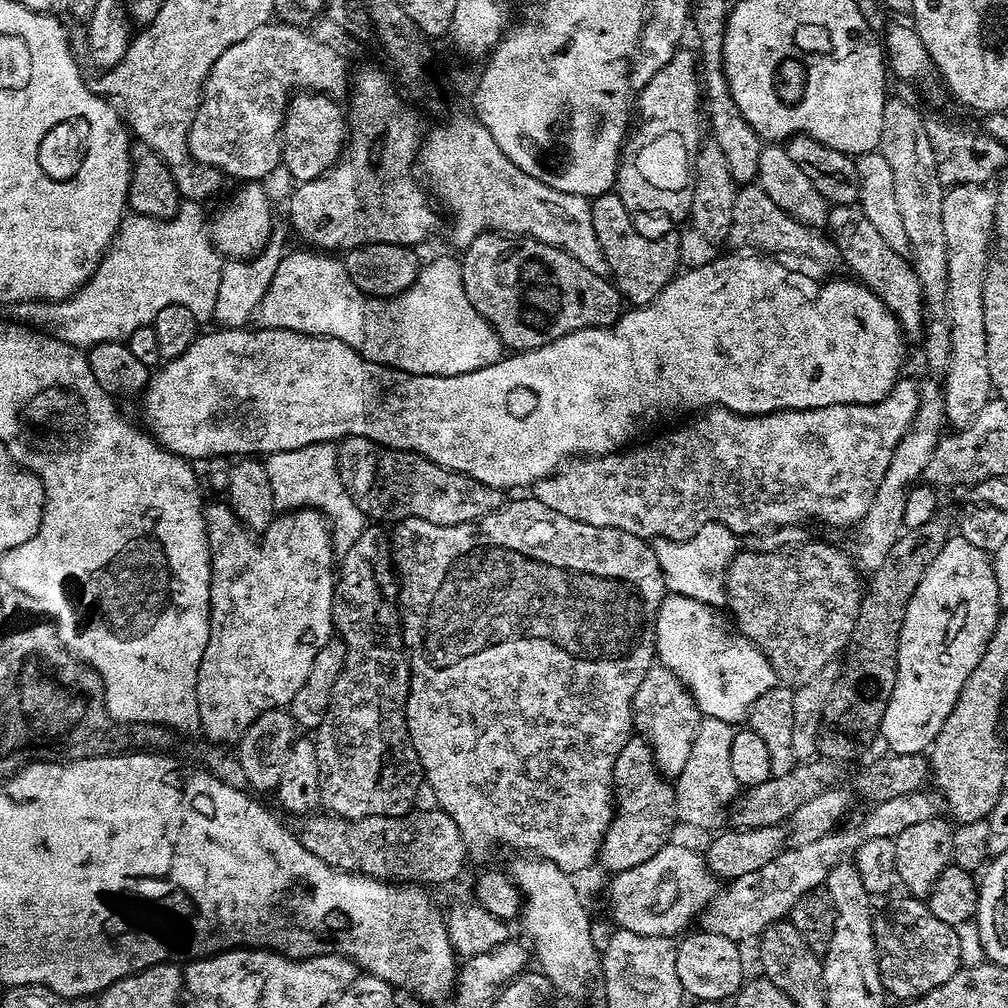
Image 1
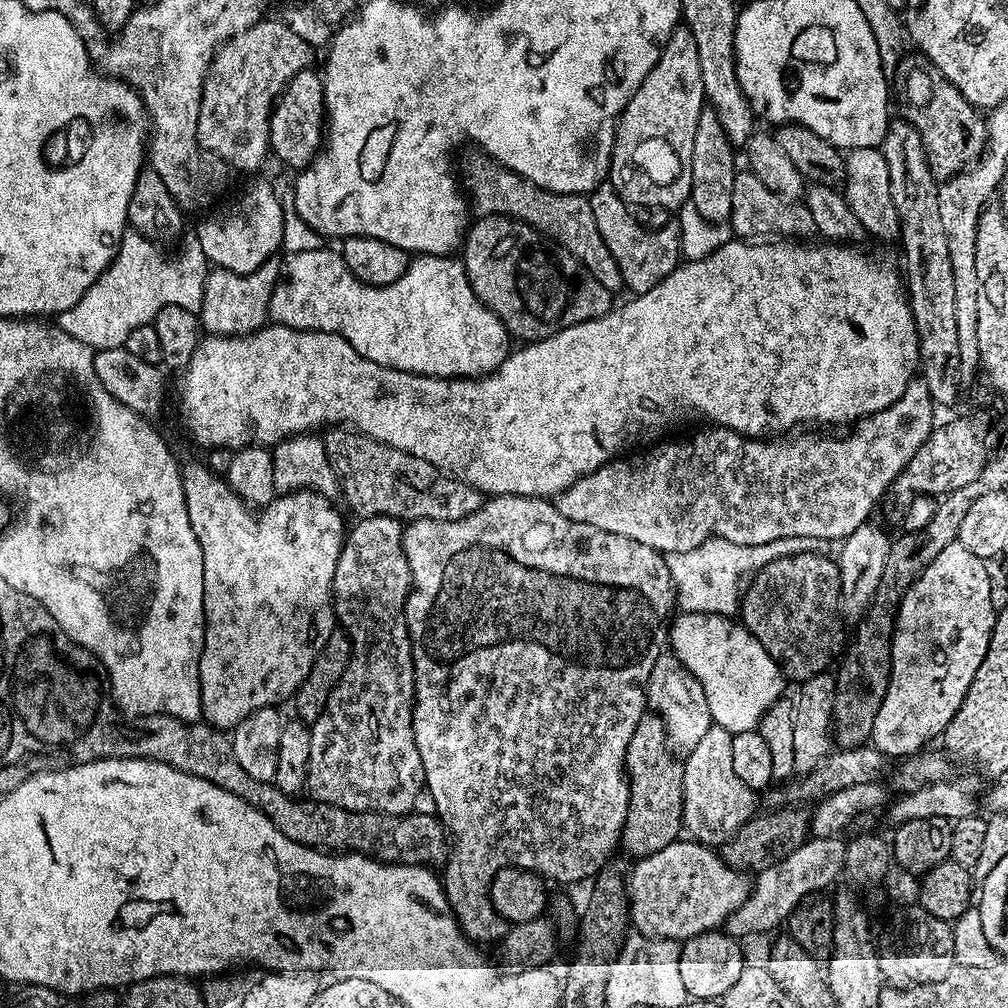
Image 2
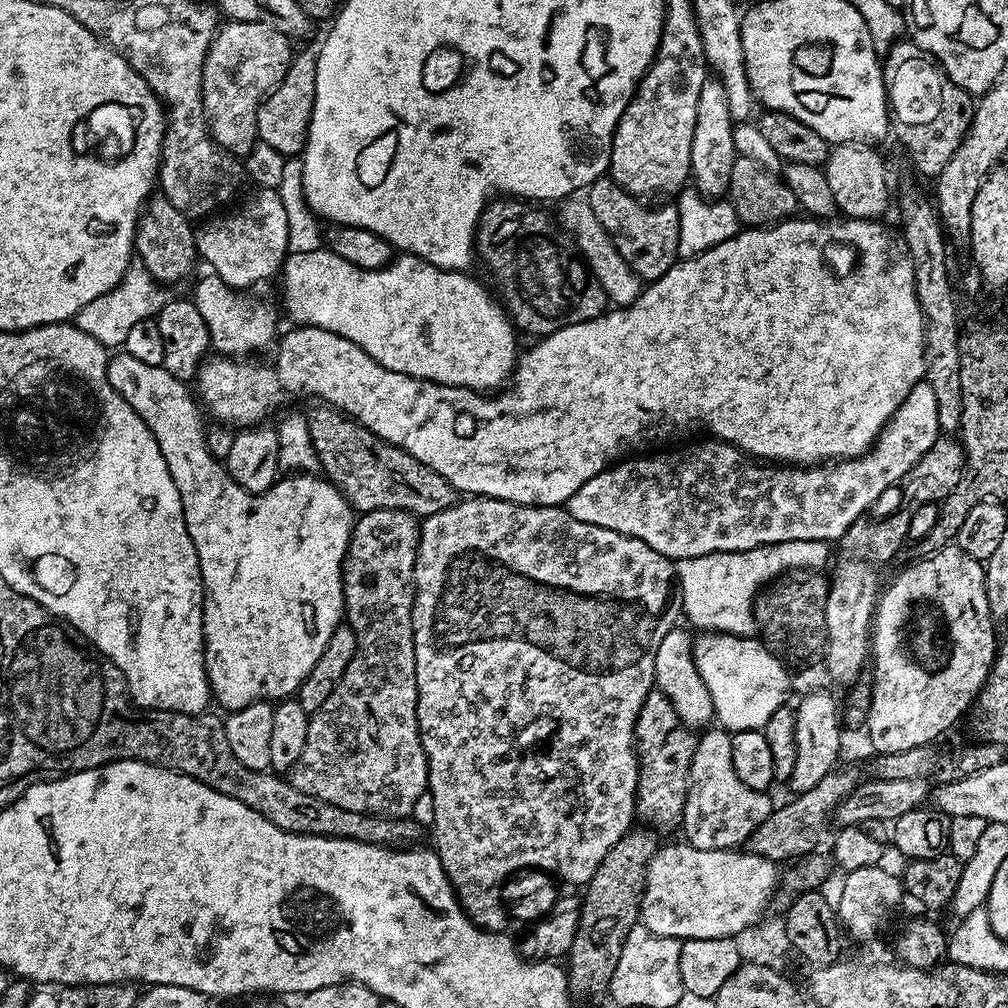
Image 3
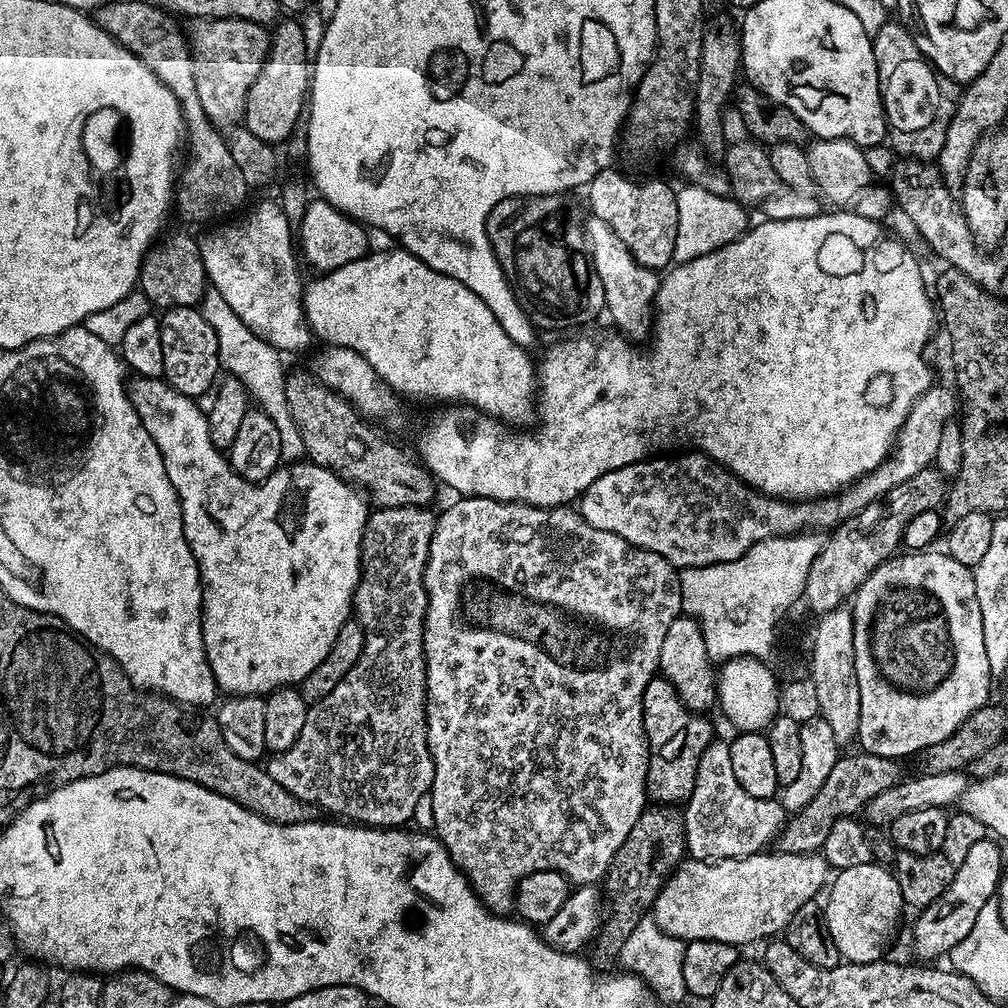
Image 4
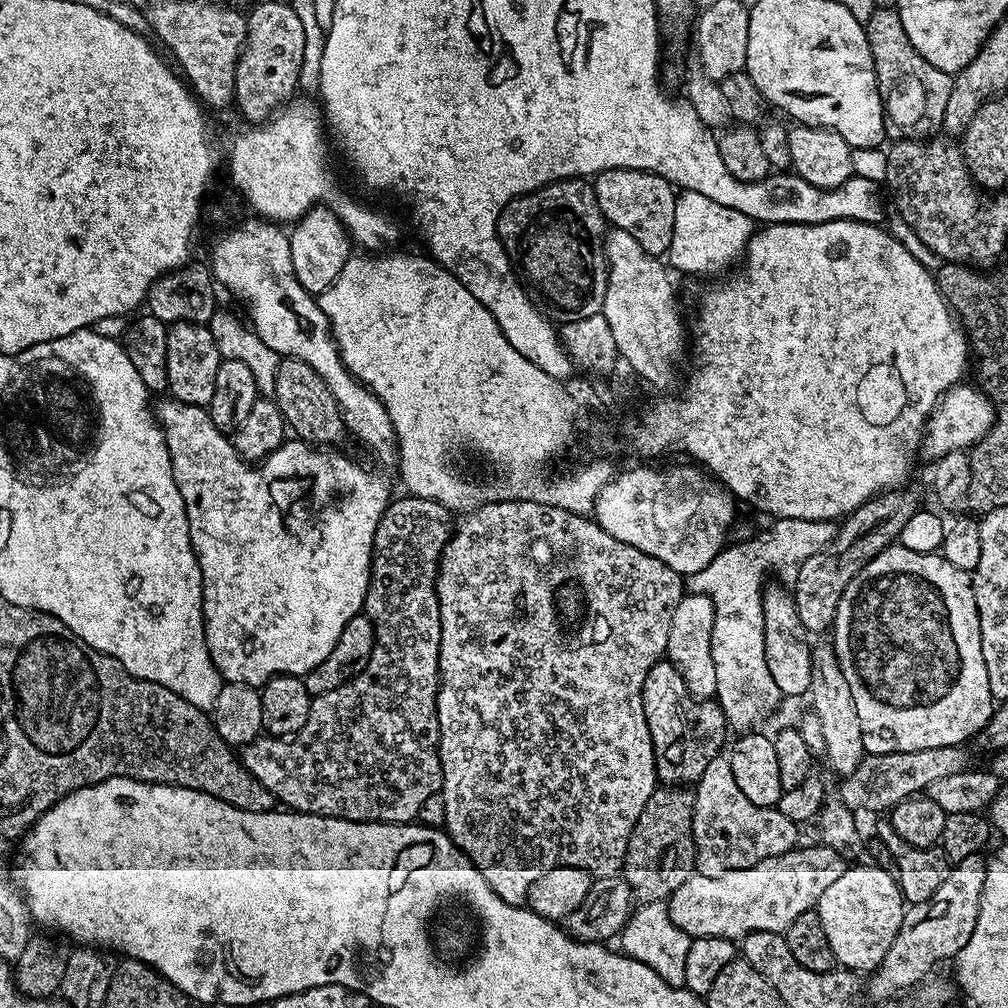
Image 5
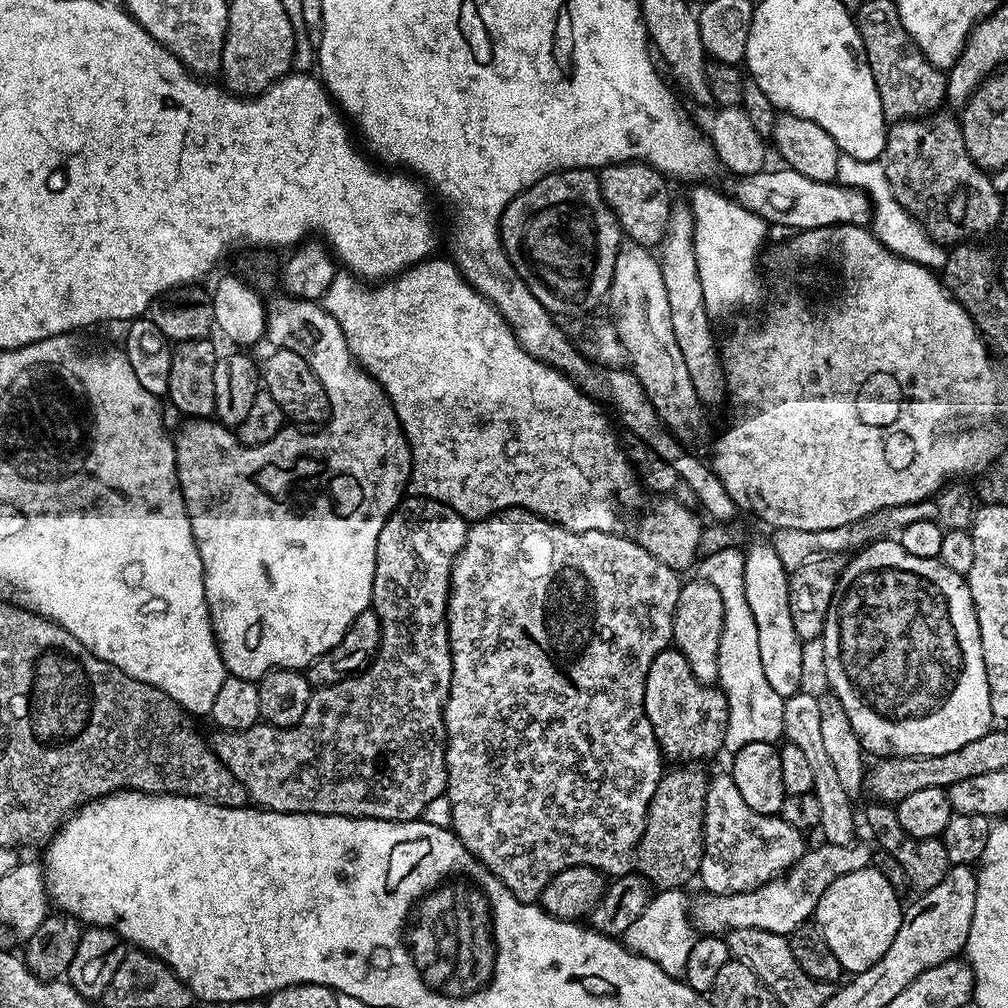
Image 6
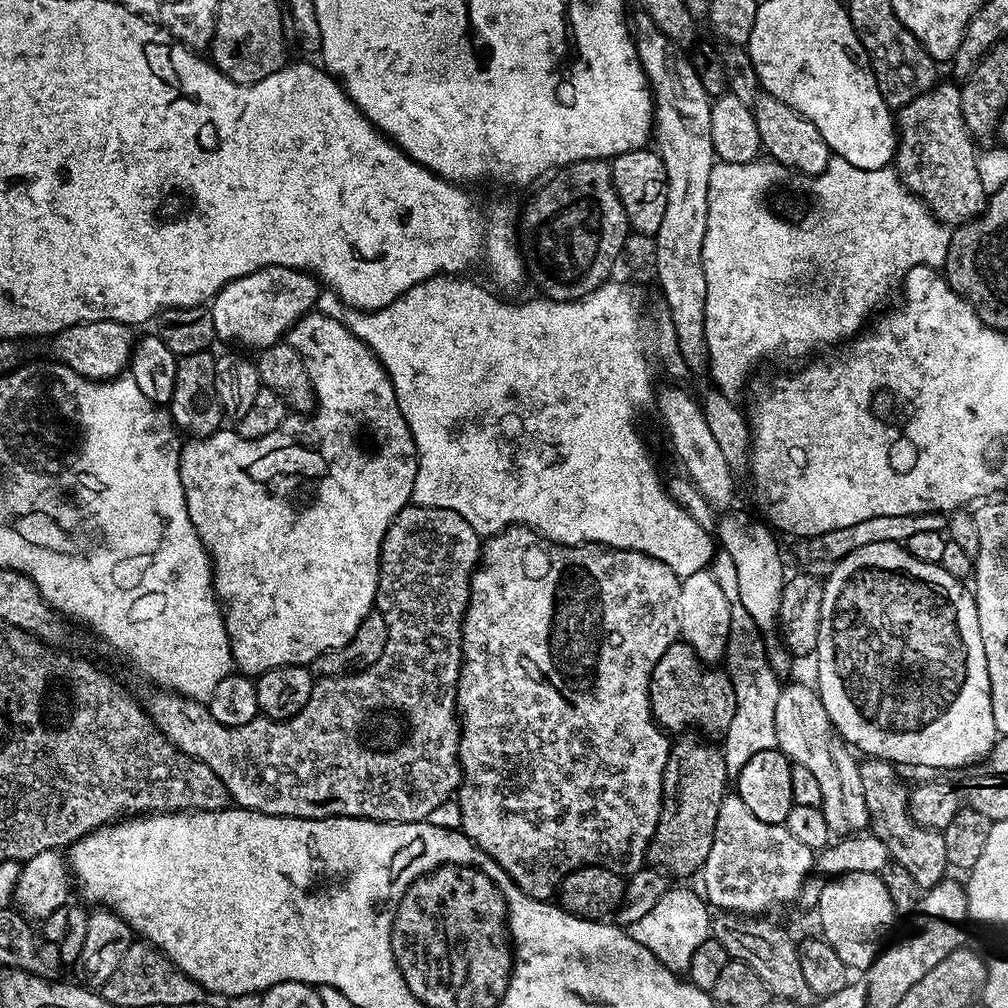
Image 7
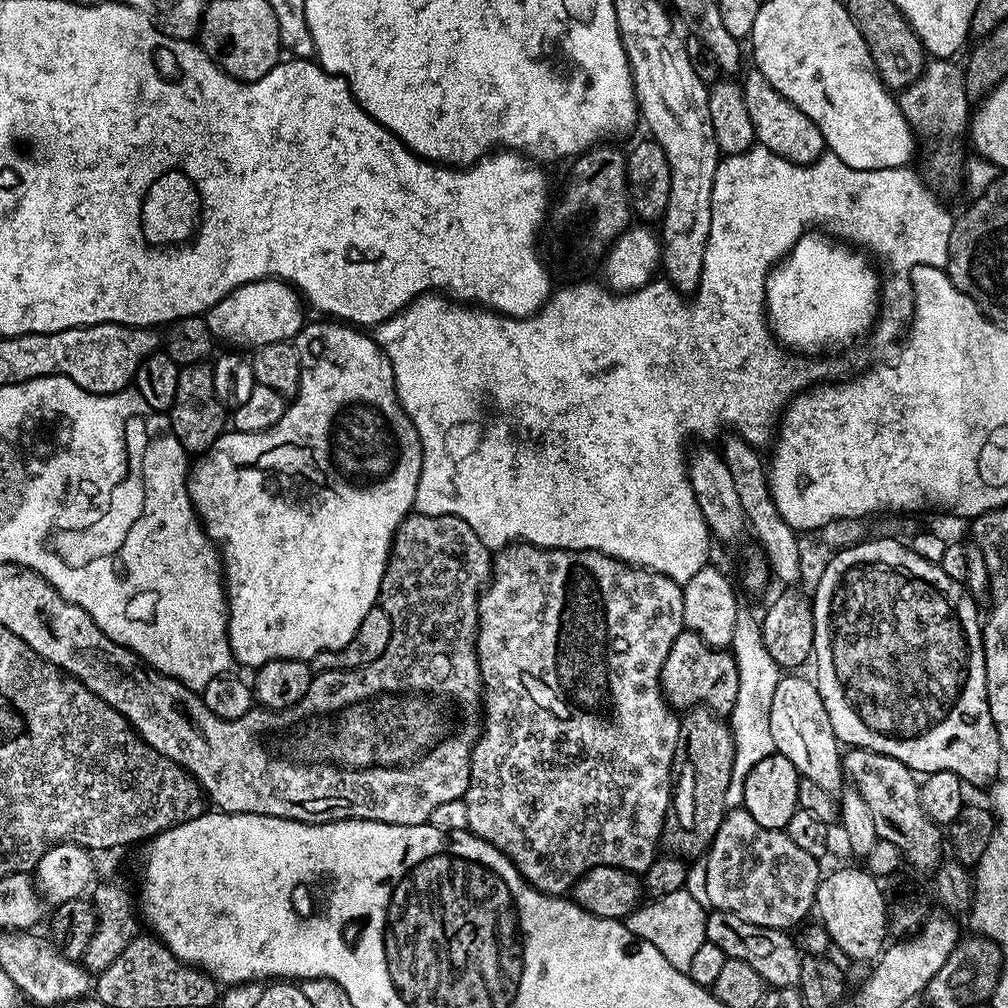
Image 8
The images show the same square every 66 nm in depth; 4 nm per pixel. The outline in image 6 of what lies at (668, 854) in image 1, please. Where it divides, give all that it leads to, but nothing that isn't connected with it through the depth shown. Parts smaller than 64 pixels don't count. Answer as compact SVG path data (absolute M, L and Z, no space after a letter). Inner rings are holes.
M820 842L817 848L809 847L803 858L782 876L752 888L748 892L734 894L700 894L690 904L692 923L704 934L726 934L732 928L770 930L779 936L788 936L798 928L805 927L813 919L822 894L832 882L844 874L869 867L872 862L873 845L853 842L846 846L834 846Z

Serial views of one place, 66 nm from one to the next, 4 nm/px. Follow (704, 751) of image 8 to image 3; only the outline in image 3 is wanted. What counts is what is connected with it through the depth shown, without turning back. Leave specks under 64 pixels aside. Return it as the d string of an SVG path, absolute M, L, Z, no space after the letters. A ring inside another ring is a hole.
M633 827L610 846L610 854L602 858L602 866L588 879L580 900L578 930L566 957L568 990L573 997L596 996L610 986L618 958L622 958L622 946L630 930L638 927L644 875L658 847L655 835L651 827Z

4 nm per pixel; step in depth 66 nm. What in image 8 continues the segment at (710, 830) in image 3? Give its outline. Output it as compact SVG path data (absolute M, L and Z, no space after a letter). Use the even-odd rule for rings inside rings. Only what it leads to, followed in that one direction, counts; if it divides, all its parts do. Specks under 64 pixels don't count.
M729 811L722 826L718 826L718 834L712 840L706 859L708 865L704 868L703 895L706 900L708 895L707 903L712 903L711 907L715 911L738 914L738 918L758 926L785 930L792 930L792 927L795 929L801 922L809 919L808 911L811 913L816 903L816 888L821 882L822 871L820 872L819 866L816 865L819 864L817 857L806 854L806 850L794 846L787 831L758 826L758 822L754 822L754 818L750 818L746 811Z

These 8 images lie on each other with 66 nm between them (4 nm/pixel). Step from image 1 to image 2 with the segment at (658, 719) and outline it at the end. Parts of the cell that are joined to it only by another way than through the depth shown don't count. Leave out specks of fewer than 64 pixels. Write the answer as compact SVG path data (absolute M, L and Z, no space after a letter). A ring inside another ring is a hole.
M662 654L658 662L654 662L646 689L646 704L655 715L662 718L668 731L669 745L680 758L691 754L706 730L713 726L710 702L706 702L706 690L702 690L702 682L698 682L698 678L694 678L694 674L682 666L680 659L671 654Z

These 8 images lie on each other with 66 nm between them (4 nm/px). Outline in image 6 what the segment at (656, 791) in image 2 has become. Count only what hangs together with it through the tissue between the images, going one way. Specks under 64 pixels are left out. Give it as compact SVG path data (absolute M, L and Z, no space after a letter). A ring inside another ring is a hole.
M675 646L663 648L650 662L644 687L646 718L654 730L660 755L668 762L704 762L724 748L728 725L728 699L716 684L703 684L694 678L690 662Z

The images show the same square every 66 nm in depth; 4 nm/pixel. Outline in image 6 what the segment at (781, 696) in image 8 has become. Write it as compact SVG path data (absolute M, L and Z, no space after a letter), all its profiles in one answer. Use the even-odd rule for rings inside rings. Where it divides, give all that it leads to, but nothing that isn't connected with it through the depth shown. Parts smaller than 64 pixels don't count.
M801 690L787 697L784 701L784 736L787 743L798 746L806 754L810 767L814 770L812 792L818 798L818 807L822 813L819 835L824 835L821 837L834 846L846 846L857 839L856 814L852 810L854 802L846 791L842 790L841 780L837 777L829 755L826 754L825 744L822 743L820 703L821 701L812 697L808 690Z

